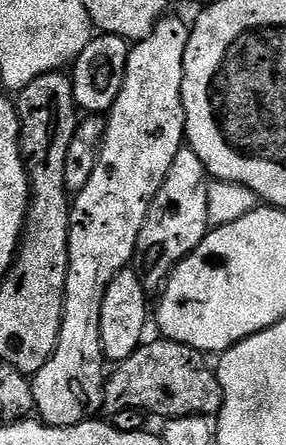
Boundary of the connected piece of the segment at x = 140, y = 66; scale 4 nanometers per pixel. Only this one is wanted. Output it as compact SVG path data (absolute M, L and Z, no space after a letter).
M163 17L158 24L148 33L148 37L137 40L130 48L128 65L124 73L124 85L120 89L120 97L110 106L108 118L106 119L106 135L102 138L102 151L98 154L98 164L96 169L92 169L92 177L88 177L88 185L80 189L73 196L70 209L70 244L68 253L70 254L70 264L68 265L68 277L66 278L66 292L64 293L64 309L62 310L62 324L60 325L60 337L56 341L56 349L52 357L48 357L48 365L40 369L32 376L34 385L34 405L37 414L47 423L71 427L73 423L81 423L87 418L90 407L90 399L97 400L104 386L104 371L102 375L102 363L104 356L102 353L102 342L100 341L100 305L104 305L104 293L108 293L108 285L119 275L121 271L127 270L131 266L130 262L136 259L136 241L140 237L140 229L144 229L144 217L148 217L148 209L160 193L160 185L164 185L164 177L168 177L168 169L172 169L172 161L176 158L176 153L184 146L184 136L186 134L186 118L182 108L182 82L184 81L184 53L188 45L190 27L182 24L178 19Z

